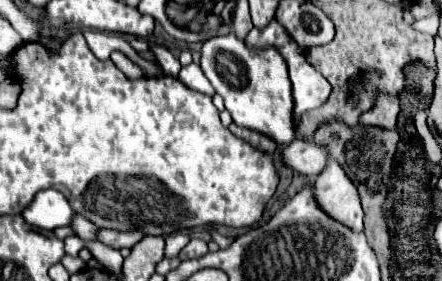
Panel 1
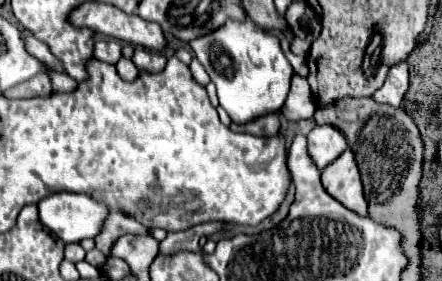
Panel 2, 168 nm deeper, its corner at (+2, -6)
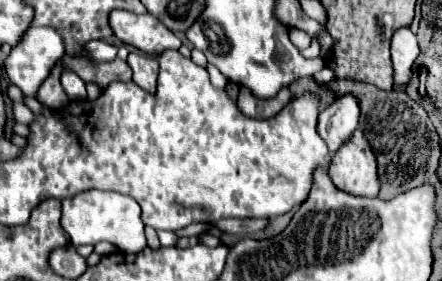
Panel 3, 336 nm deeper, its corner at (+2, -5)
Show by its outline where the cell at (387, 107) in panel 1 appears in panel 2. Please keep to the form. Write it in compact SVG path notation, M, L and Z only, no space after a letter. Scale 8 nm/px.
M400 63L388 71L386 83L372 95L376 103L386 103L392 107L400 107L404 93L408 89L408 65Z

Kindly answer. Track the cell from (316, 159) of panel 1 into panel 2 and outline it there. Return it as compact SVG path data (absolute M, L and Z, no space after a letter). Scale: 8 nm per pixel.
M316 125L308 135L308 153L320 171L328 163L338 159L340 153L346 151L346 147L348 145L346 145L344 135L340 135L340 131L336 131L334 127L328 127L328 125L324 125L324 127Z

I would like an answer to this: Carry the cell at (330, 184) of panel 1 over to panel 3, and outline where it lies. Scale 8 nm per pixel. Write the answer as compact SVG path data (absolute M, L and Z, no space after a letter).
M358 128L348 142L332 156L328 174L336 188L350 190L350 194L374 198L380 192L376 154L366 140L362 128Z

